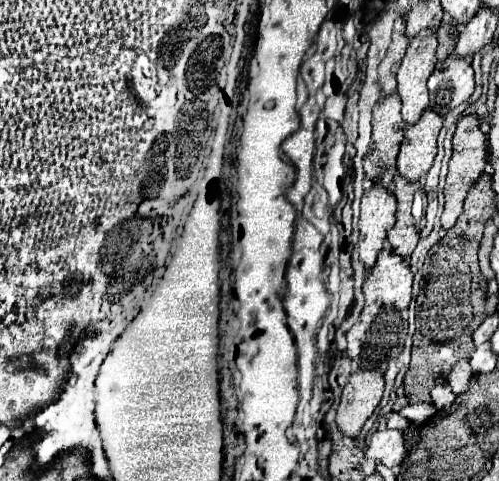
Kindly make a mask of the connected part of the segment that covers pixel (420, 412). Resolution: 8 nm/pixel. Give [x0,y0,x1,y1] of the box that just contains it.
[399,403,435,423]

